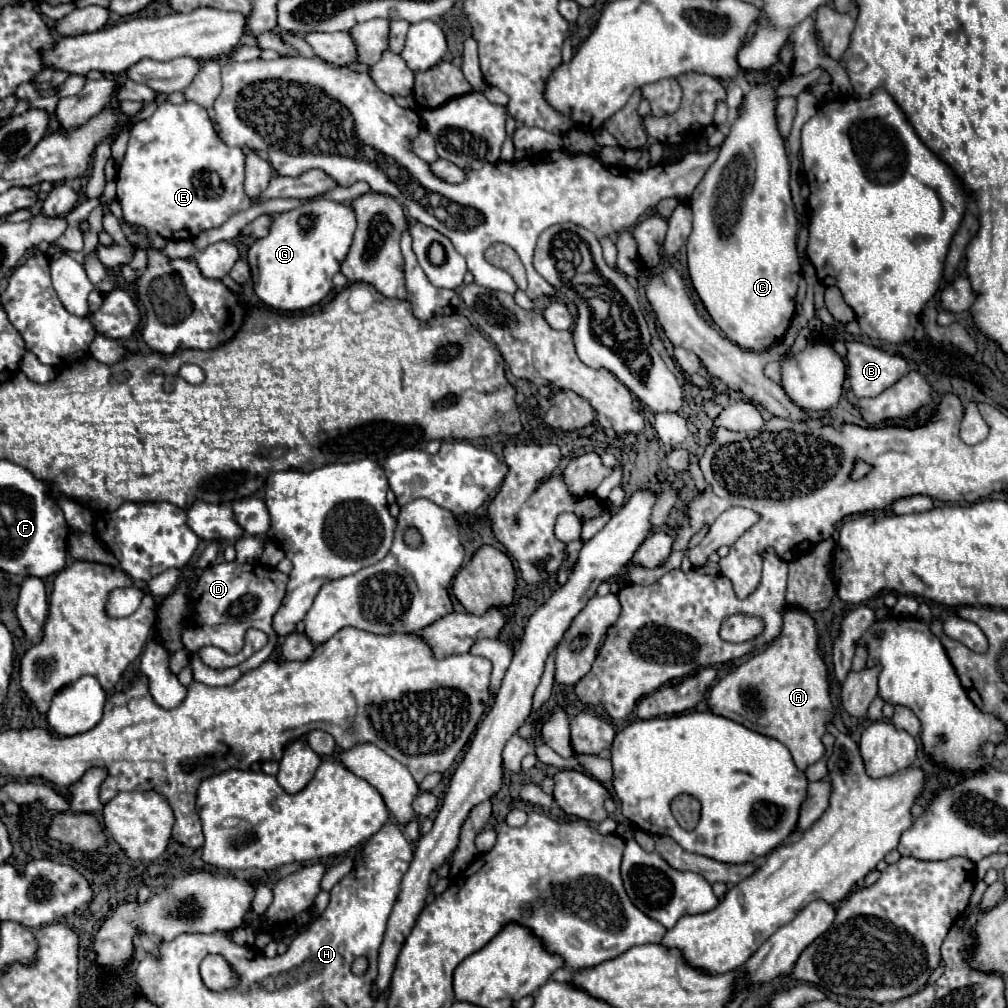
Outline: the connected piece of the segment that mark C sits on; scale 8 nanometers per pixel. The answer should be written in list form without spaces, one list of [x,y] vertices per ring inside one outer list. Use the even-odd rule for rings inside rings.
[[[756,85],[746,95],[742,115],[732,125],[718,159],[690,197],[694,227],[686,244],[687,266],[698,297],[724,335],[742,349],[762,351],[784,337],[794,315],[794,297],[802,269],[796,253],[798,221],[790,197],[790,165],[784,139],[776,133],[776,97],[768,85]]]

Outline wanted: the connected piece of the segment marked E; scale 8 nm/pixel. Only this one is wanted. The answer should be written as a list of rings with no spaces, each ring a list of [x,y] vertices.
[[[188,101],[182,105],[160,103],[152,117],[136,123],[130,133],[126,155],[116,173],[118,203],[128,223],[160,233],[164,239],[192,241],[200,231],[220,227],[232,215],[246,211],[252,199],[244,193],[244,151],[226,145],[214,131],[206,109]]]

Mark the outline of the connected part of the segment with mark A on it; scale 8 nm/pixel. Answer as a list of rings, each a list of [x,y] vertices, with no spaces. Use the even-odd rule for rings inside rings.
[[[786,609],[782,635],[748,663],[722,677],[708,697],[708,711],[732,719],[750,731],[772,737],[788,747],[800,771],[824,755],[822,735],[832,717],[826,665],[818,655],[818,633],[812,617],[798,609]]]

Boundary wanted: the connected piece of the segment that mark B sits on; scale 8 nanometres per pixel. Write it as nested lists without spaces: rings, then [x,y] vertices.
[[[846,341],[846,367],[856,397],[876,397],[909,372],[908,361],[872,345]]]

